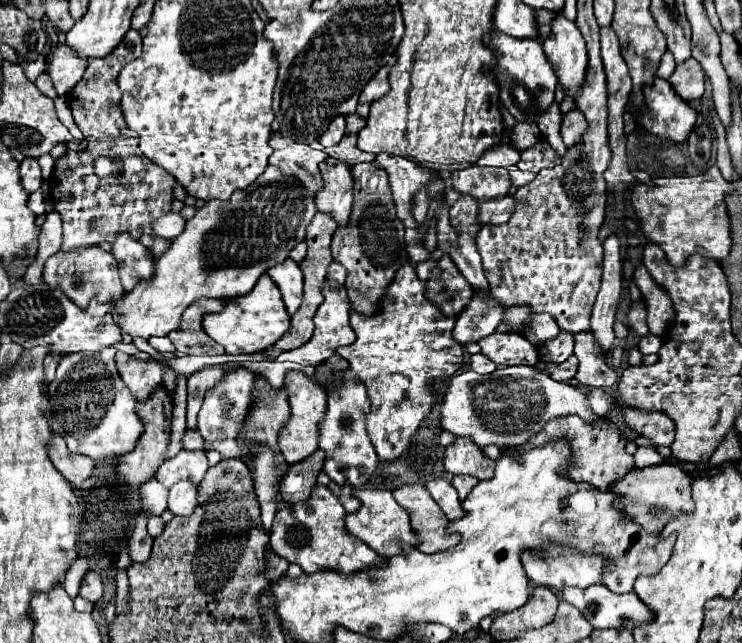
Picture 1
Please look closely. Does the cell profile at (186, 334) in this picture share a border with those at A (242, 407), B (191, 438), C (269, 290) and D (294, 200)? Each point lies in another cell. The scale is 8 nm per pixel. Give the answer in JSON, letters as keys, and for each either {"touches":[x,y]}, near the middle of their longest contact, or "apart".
{"A":"apart","B":"apart","C":{"touches":[202,325]},"D":{"touches":[189,305]}}

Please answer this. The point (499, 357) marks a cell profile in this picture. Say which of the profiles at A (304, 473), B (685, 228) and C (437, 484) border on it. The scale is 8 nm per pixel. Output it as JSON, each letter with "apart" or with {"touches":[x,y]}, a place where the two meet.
{"A":"apart","B":"apart","C":"apart"}

